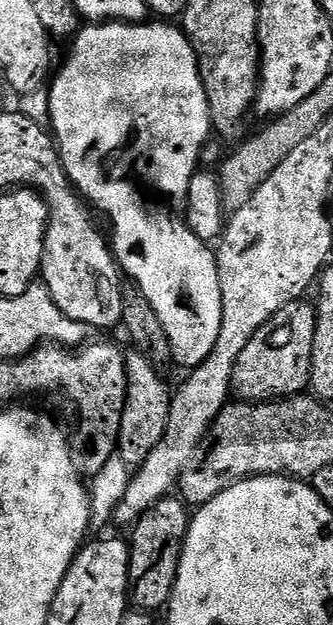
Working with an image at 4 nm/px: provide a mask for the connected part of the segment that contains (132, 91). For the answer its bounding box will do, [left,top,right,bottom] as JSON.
[48,22,222,370]

